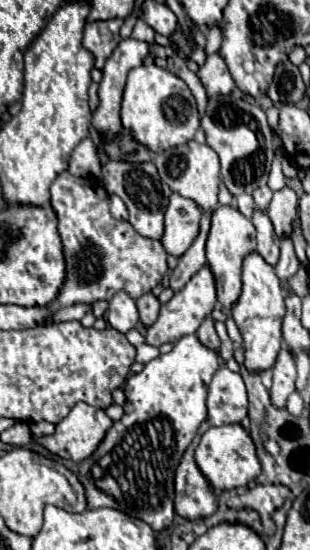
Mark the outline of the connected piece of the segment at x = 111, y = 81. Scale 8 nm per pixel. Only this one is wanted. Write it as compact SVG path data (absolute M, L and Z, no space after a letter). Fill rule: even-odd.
M126 38L122 40L102 70L102 84L98 88L100 106L92 116L92 126L108 136L120 132L120 102L126 84L126 76L132 68L140 66L150 54L152 45L147 42Z

